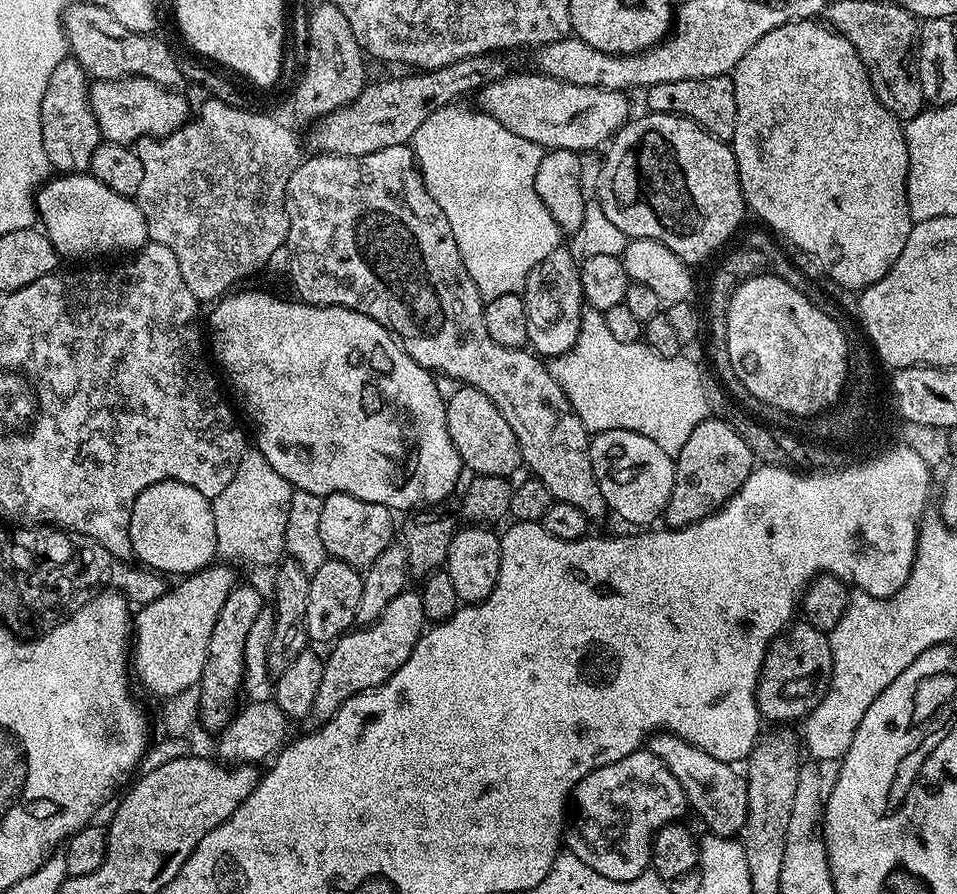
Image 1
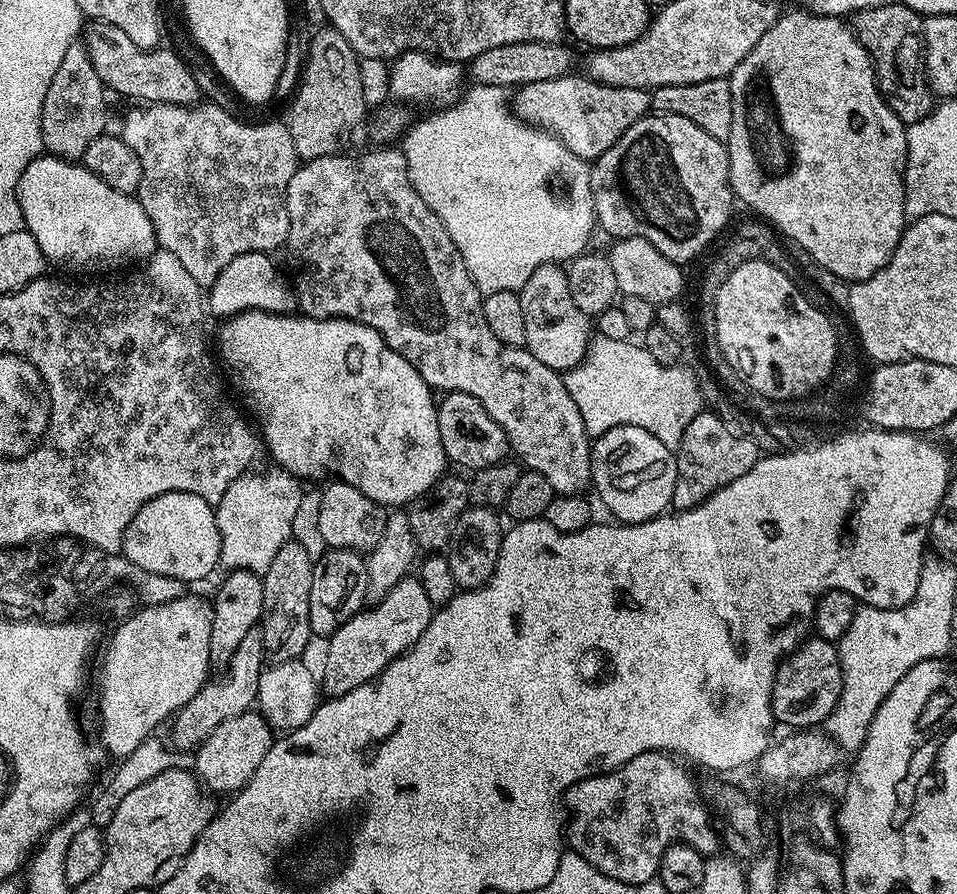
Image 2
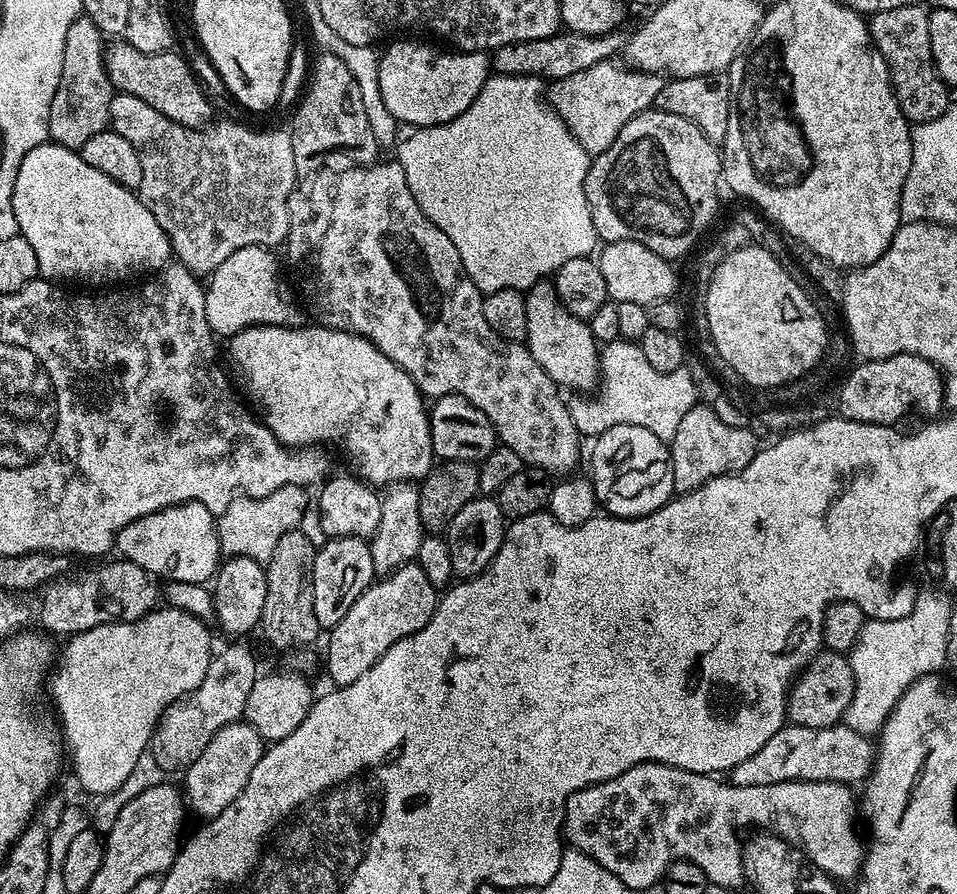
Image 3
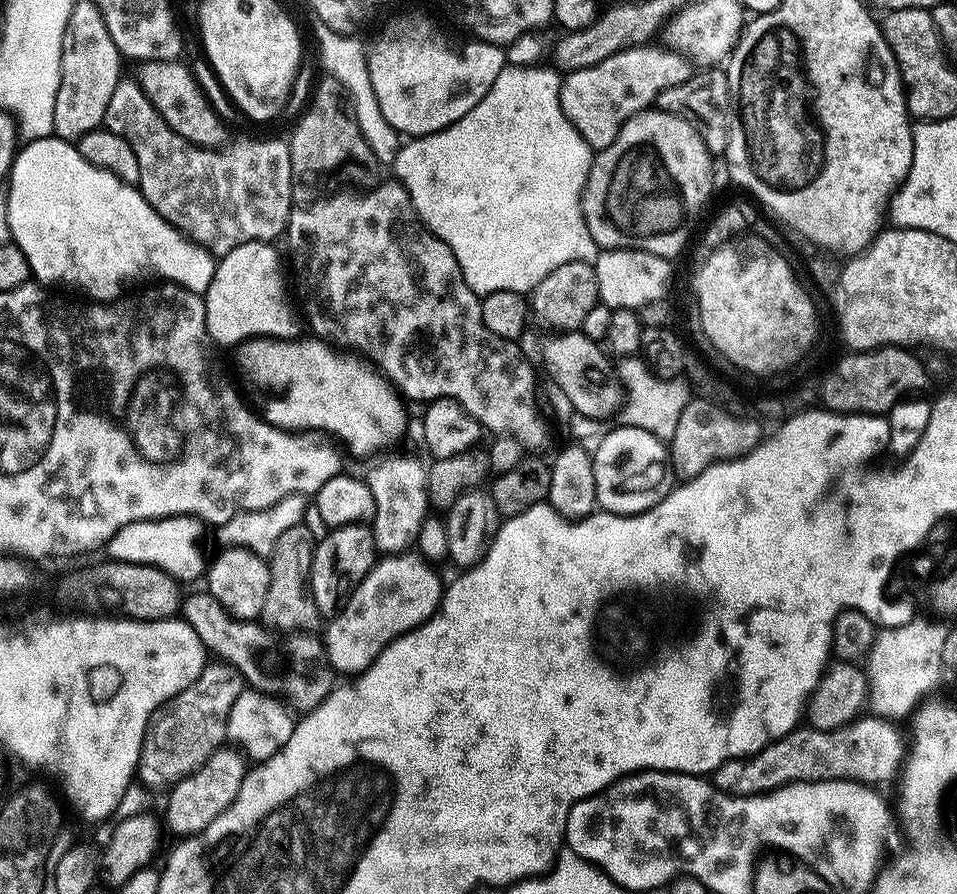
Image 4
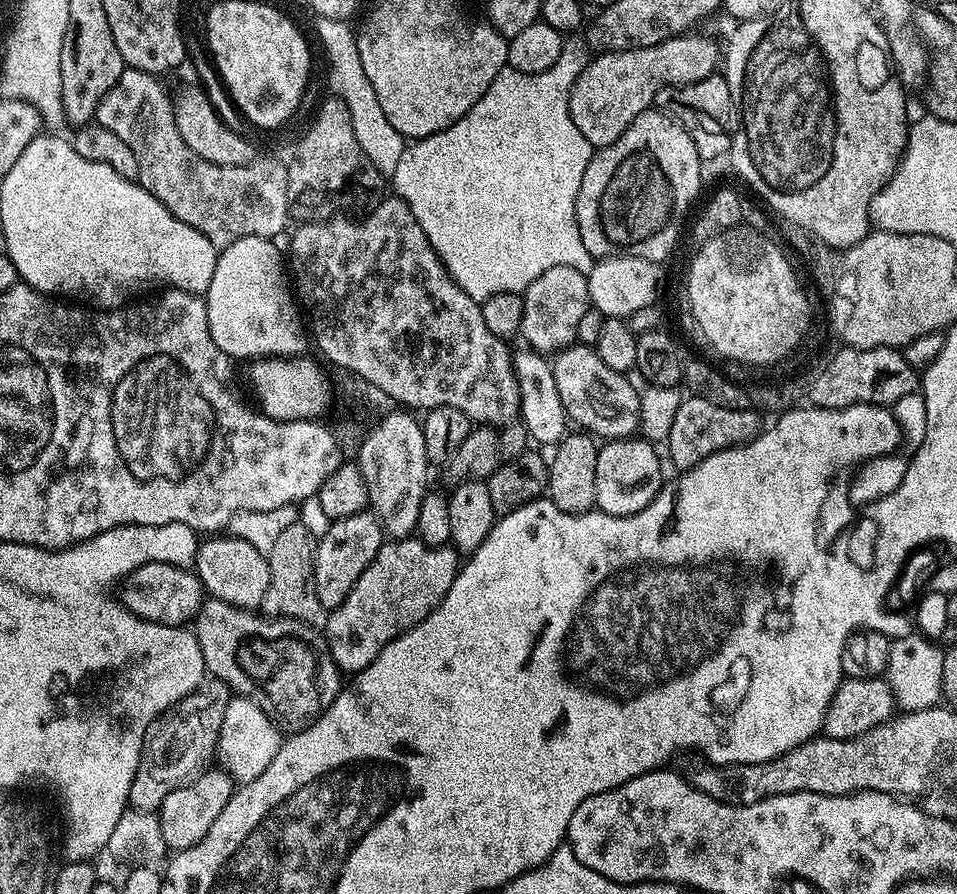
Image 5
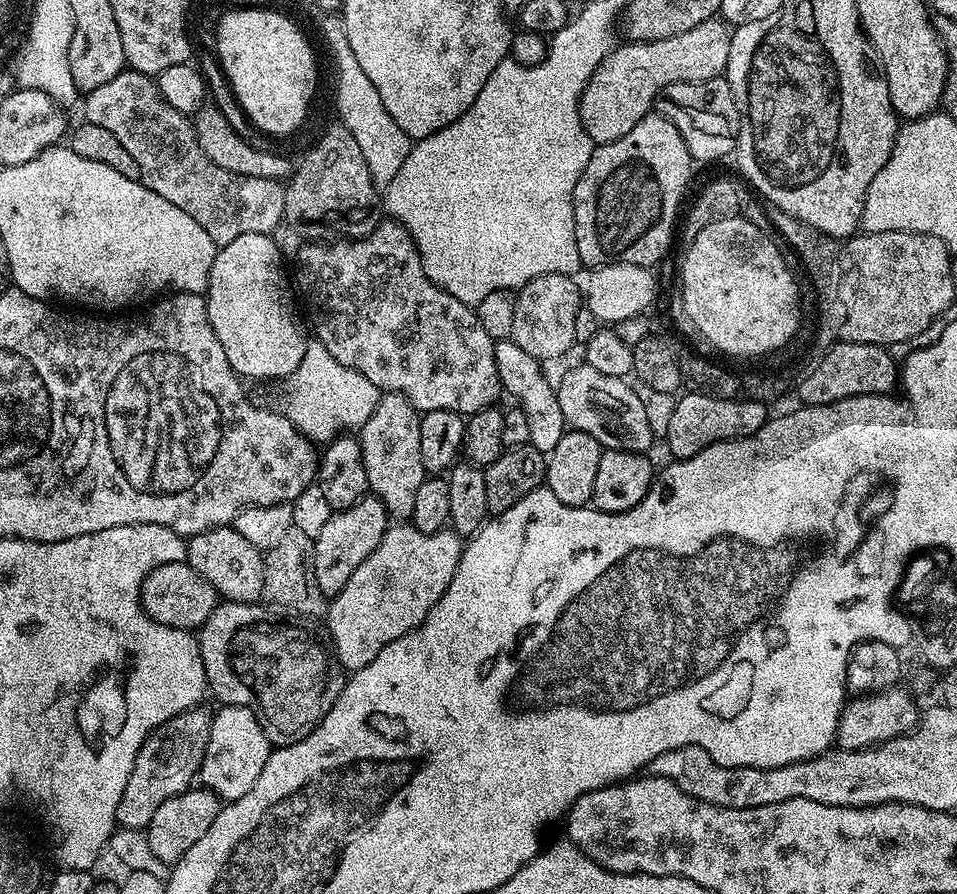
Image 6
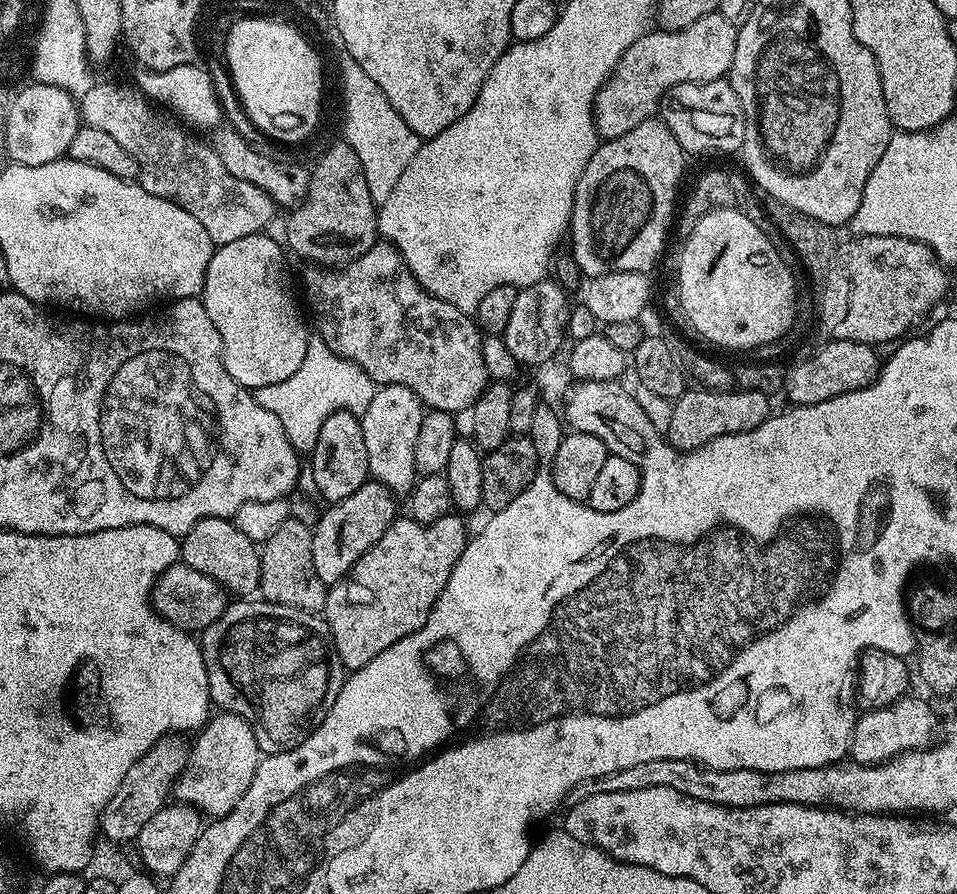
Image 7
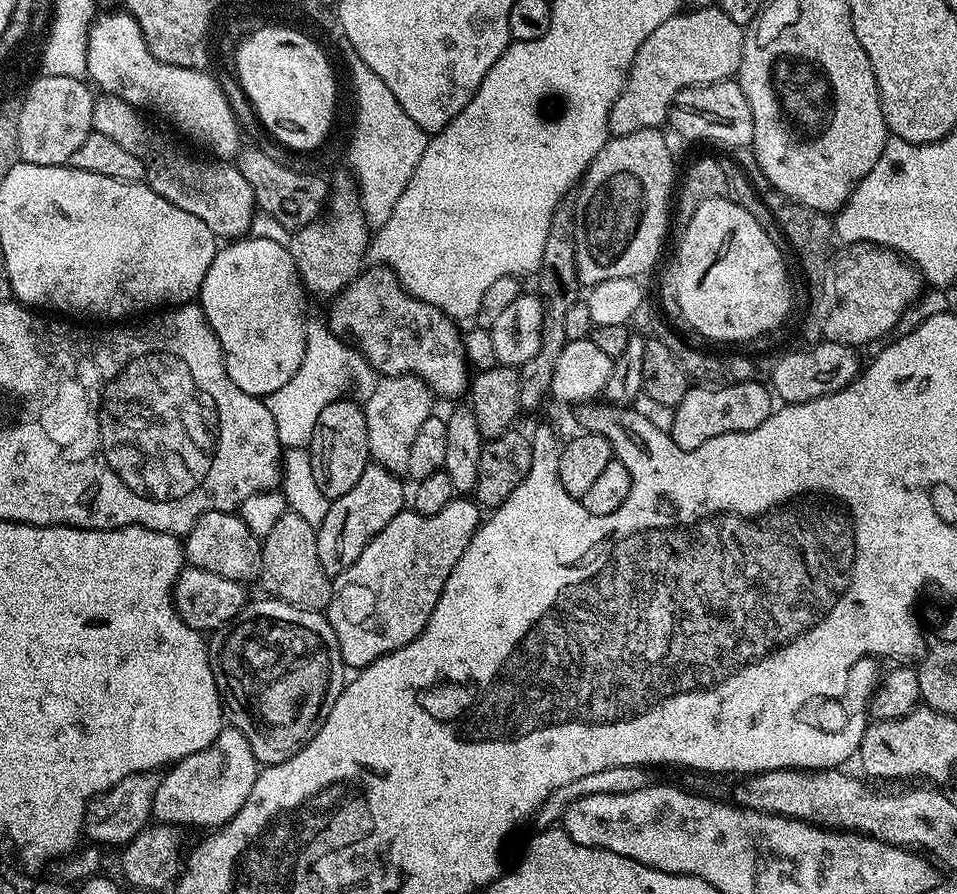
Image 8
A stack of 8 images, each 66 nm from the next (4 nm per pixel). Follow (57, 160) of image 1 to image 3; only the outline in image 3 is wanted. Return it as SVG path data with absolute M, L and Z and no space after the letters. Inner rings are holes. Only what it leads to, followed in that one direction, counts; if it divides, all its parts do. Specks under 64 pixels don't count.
M79 15L66 30L66 46L62 58L62 74L58 82L58 90L54 90L54 102L50 102L50 118L48 119L48 140L60 144L63 148L78 150L86 146L94 134L105 131L110 124L110 102L114 89L106 74L104 54L106 37L90 19Z

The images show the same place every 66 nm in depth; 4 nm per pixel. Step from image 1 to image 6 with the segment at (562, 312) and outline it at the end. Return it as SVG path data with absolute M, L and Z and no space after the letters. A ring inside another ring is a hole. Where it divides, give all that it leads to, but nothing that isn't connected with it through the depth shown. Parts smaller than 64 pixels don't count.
M587 362L570 369L556 384L556 397L565 423L573 430L590 434L606 450L628 452L628 440L620 440L620 404L637 400L639 391L628 385L623 377L602 374Z

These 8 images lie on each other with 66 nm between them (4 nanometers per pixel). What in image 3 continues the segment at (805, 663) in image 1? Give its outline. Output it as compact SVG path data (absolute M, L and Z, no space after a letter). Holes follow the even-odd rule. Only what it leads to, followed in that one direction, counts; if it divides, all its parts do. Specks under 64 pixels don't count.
M821 650L812 657L803 672L788 689L787 719L798 726L811 728L832 728L844 719L844 712L854 698L854 670L843 652Z

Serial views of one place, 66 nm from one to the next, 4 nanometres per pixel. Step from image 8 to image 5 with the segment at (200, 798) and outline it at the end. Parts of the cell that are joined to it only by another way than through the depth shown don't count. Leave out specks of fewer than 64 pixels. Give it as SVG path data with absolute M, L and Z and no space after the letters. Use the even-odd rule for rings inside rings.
M231 697L226 706L219 738L216 743L215 759L219 767L240 784L245 784L258 778L262 770L270 766L274 755L278 754L282 743L282 734L278 727L273 725L265 712L257 704L244 697Z

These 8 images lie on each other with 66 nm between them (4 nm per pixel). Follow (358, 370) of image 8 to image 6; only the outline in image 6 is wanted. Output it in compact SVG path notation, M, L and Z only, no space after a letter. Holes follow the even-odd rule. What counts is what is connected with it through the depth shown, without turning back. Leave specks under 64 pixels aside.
M315 338L308 342L298 370L285 377L283 384L284 392L278 405L281 415L287 417L301 435L318 444L328 443L341 432L363 428L377 409L382 395L380 388L363 377L360 371L342 367Z

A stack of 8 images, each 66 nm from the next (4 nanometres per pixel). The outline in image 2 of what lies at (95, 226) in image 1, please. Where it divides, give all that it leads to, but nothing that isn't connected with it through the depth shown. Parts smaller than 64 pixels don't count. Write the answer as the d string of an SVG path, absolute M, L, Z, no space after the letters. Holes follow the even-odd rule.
M51 154L37 156L34 162L30 162L30 166L26 166L16 197L22 206L24 227L30 234L34 234L34 242L42 246L42 254L49 265L69 264L72 268L84 268L97 260L104 268L120 268L123 264L143 262L157 251L154 226L146 210L142 210L139 199L106 186L106 182L90 174L83 163L62 160Z

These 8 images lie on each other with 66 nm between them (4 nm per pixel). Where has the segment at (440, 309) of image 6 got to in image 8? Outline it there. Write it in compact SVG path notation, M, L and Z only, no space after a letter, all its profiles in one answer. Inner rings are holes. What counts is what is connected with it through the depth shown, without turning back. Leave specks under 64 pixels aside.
M372 266L361 271L353 284L347 284L331 301L326 324L337 336L350 338L373 372L385 376L417 376L425 380L437 397L452 400L469 391L470 365L464 352L464 337L457 321L442 310L414 298L400 284L390 268Z

